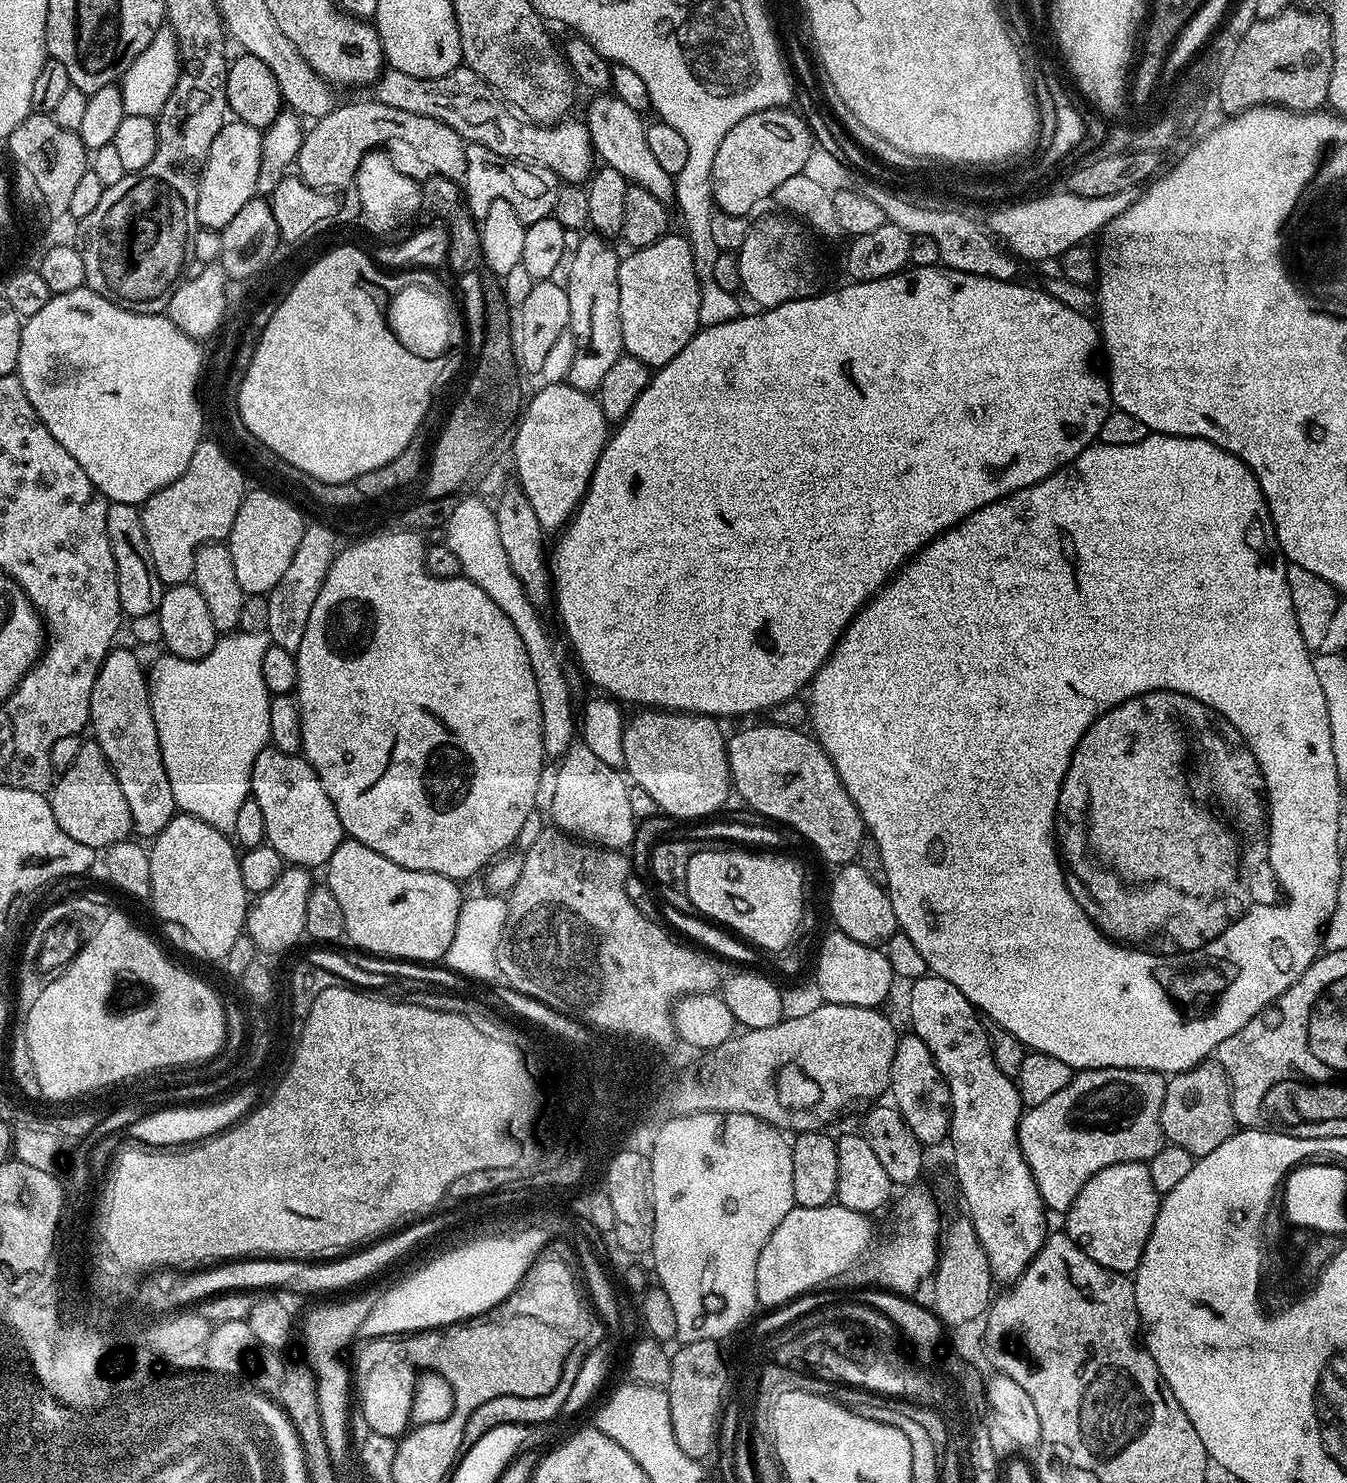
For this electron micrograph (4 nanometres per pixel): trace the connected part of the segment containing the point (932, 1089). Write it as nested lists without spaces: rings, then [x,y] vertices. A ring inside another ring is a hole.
[[[914,1034],[901,1035],[894,1054],[890,1095],[894,1106],[906,1118],[906,1126],[914,1130],[921,1144],[931,1146],[949,1139],[952,1127],[952,1099],[948,1083],[938,1070],[926,1042]]]

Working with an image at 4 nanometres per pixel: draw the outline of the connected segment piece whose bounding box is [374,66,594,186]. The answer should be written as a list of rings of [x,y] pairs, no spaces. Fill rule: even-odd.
[[[461,66],[450,74],[429,80],[414,74],[402,74],[402,70],[397,68],[388,68],[380,73],[374,91],[374,98],[380,104],[394,110],[406,110],[406,114],[434,118],[450,126],[468,144],[486,146],[510,162],[531,162],[559,176],[569,185],[583,185],[594,171],[594,149],[588,137],[587,123],[580,121],[579,124],[568,118],[551,126],[534,124],[509,107],[483,78],[469,68]]]

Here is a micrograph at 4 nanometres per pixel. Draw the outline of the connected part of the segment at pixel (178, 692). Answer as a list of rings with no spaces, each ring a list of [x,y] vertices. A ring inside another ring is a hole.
[[[236,630],[231,634],[221,635],[216,641],[214,650],[210,650],[210,654],[206,654],[200,660],[183,660],[171,654],[163,654],[164,656],[158,657],[153,662],[153,672],[150,672],[149,704],[152,707],[154,726],[157,727],[157,736],[160,739],[161,756],[162,762],[165,764],[166,777],[169,778],[170,789],[173,790],[175,807],[183,815],[198,818],[202,822],[214,826],[214,830],[225,834],[232,833],[234,821],[238,818],[238,809],[242,807],[242,802],[250,799],[254,758],[258,758],[261,750],[269,747],[270,744],[268,738],[270,734],[270,706],[268,705],[270,693],[262,678],[262,658],[270,646],[270,641],[267,632],[264,630],[259,630],[259,632],[242,631]]]

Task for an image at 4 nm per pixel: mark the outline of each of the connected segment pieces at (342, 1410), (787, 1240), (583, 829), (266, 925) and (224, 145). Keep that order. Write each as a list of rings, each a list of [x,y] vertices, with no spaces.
[[[370,1294],[369,1296],[352,1296],[349,1300],[338,1301],[337,1304],[324,1304],[321,1308],[314,1309],[304,1324],[304,1352],[308,1355],[306,1363],[312,1369],[312,1374],[316,1379],[315,1415],[322,1422],[322,1435],[326,1438],[326,1448],[330,1450],[330,1458],[337,1466],[349,1463],[348,1447],[352,1444],[352,1432],[348,1429],[348,1392],[350,1396],[354,1380],[350,1375],[349,1361],[348,1364],[344,1361],[344,1351],[351,1346],[352,1339],[360,1336],[362,1322],[366,1322],[366,1314],[370,1314],[375,1301],[376,1296]]]
[[[835,1202],[813,1208],[793,1206],[790,1214],[786,1214],[786,1218],[782,1218],[782,1222],[778,1222],[774,1234],[770,1234],[770,1238],[766,1238],[766,1246],[762,1246],[762,1254],[758,1254],[758,1266],[754,1270],[757,1305],[765,1310],[779,1308],[781,1304],[787,1304],[794,1297],[811,1293],[816,1290],[812,1288],[834,1279],[835,1276],[842,1275],[847,1268],[854,1267],[856,1263],[859,1265],[865,1253],[873,1247],[872,1224],[868,1220],[871,1219],[865,1213],[855,1212]]]
[[[574,742],[558,764],[550,800],[551,823],[582,842],[613,850],[627,849],[638,822],[630,807],[630,786],[623,773],[615,765],[599,760],[583,742]]]
[[[299,866],[285,867],[282,878],[270,886],[270,890],[259,893],[249,903],[246,935],[253,940],[257,949],[264,952],[284,952],[292,948],[306,932],[306,902],[314,887],[313,873]]]
[[[233,119],[218,130],[218,138],[210,142],[210,154],[206,158],[204,168],[198,177],[198,202],[196,203],[196,224],[200,228],[214,228],[223,230],[257,195],[258,166],[262,158],[261,129],[243,124]]]

